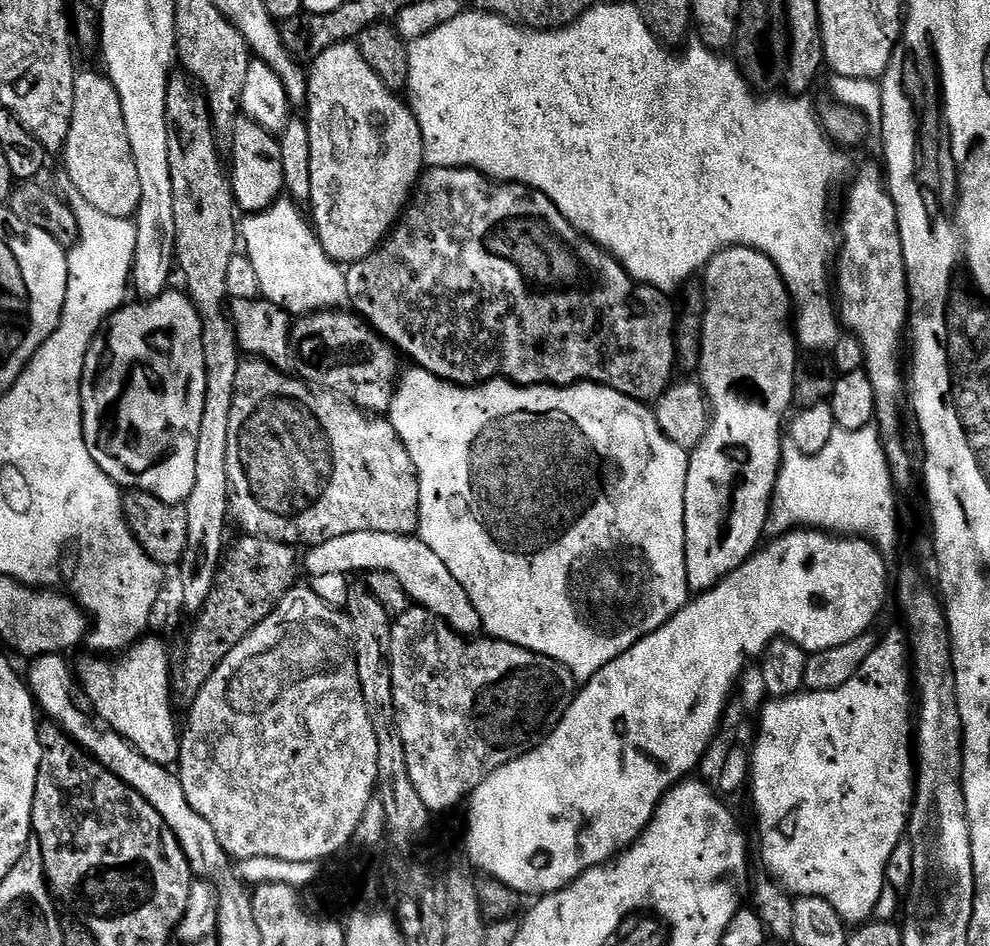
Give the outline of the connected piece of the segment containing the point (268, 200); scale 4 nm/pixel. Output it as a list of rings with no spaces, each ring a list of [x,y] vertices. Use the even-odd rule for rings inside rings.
[[[247,118],[237,119],[235,126],[232,127],[230,139],[232,139],[230,183],[237,209],[244,214],[266,210],[286,192],[279,139],[262,126],[258,126],[258,122]]]

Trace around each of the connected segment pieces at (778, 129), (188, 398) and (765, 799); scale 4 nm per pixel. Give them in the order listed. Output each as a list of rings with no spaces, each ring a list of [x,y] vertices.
[[[598,2],[589,12],[581,14],[575,22],[566,25],[564,28],[558,28],[550,32],[534,32],[526,28],[520,28],[517,24],[509,24],[508,21],[502,19],[501,16],[494,16],[490,12],[482,12],[479,10],[464,10],[458,18],[454,18],[450,22],[446,22],[446,26],[438,26],[438,30],[430,30],[430,34],[426,34],[422,38],[411,41],[408,44],[408,86],[406,89],[406,100],[410,105],[412,112],[416,115],[416,121],[420,127],[422,134],[422,146],[424,147],[424,163],[428,168],[473,168],[476,172],[481,172],[490,180],[503,182],[506,184],[524,184],[527,188],[536,188],[542,194],[546,194],[546,198],[550,198],[550,202],[554,202],[554,206],[558,206],[558,210],[566,218],[566,222],[570,222],[570,226],[574,226],[587,236],[589,240],[595,242],[600,248],[604,248],[610,253],[616,261],[632,276],[633,280],[637,280],[640,284],[648,284],[651,288],[658,288],[665,294],[672,294],[672,291],[679,286],[683,280],[688,280],[692,275],[699,273],[708,267],[709,262],[719,252],[723,252],[725,248],[735,248],[737,245],[741,248],[756,248],[762,254],[766,254],[766,258],[770,258],[774,262],[774,266],[782,274],[784,285],[788,287],[788,295],[792,298],[792,307],[794,309],[794,335],[796,343],[801,349],[804,348],[808,354],[824,354],[831,350],[837,342],[840,341],[842,335],[842,321],[838,315],[838,304],[834,299],[834,284],[830,279],[830,265],[838,256],[838,236],[828,225],[828,191],[836,184],[836,179],[844,172],[844,156],[837,148],[833,141],[828,139],[828,133],[824,130],[821,117],[818,112],[812,109],[812,104],[808,98],[801,98],[791,94],[785,96],[776,96],[777,94],[757,94],[753,89],[749,88],[744,75],[740,73],[739,67],[731,59],[727,60],[727,55],[717,54],[711,48],[704,47],[699,42],[693,42],[681,56],[675,56],[675,51],[669,50],[665,45],[657,40],[656,36],[648,29],[646,22],[642,18],[642,14],[636,8],[635,3],[628,4],[604,4]]]
[[[169,290],[152,300],[135,303],[129,303],[120,311],[111,313],[107,317],[106,331],[92,341],[90,350],[86,354],[84,373],[80,383],[84,445],[86,450],[90,450],[90,458],[94,458],[94,462],[98,462],[100,469],[115,484],[119,484],[121,489],[148,492],[167,504],[183,505],[184,501],[188,499],[190,490],[194,490],[194,454],[198,454],[198,430],[202,426],[202,410],[206,406],[206,358],[202,354],[202,330],[204,327],[195,306],[183,291]]]
[[[901,631],[901,632],[902,632],[902,633],[900,633],[900,632],[892,632],[892,633],[890,633],[890,634],[889,634],[889,636],[888,636],[888,637],[886,637],[886,638],[885,638],[885,640],[884,640],[884,637],[883,637],[883,639],[881,639],[881,640],[880,640],[880,641],[879,641],[879,643],[877,643],[877,645],[876,645],[876,649],[874,649],[874,650],[873,650],[873,652],[872,652],[872,653],[871,653],[871,654],[870,654],[870,658],[866,658],[866,662],[862,662],[862,666],[861,666],[861,667],[860,667],[860,671],[859,671],[859,673],[858,673],[858,675],[857,675],[857,676],[855,676],[855,677],[854,677],[854,678],[850,678],[850,682],[846,682],[846,683],[845,683],[845,684],[843,684],[843,685],[842,685],[842,686],[838,686],[838,687],[837,687],[837,688],[835,688],[835,689],[834,689],[834,690],[826,690],[826,691],[825,691],[825,692],[809,692],[809,691],[807,691],[807,690],[801,690],[801,691],[799,691],[799,692],[797,692],[797,693],[796,693],[796,695],[794,695],[794,696],[782,696],[782,697],[779,697],[779,698],[772,698],[772,699],[769,699],[769,700],[768,700],[768,701],[767,701],[767,703],[765,703],[765,704],[764,704],[764,706],[763,706],[763,707],[762,707],[762,708],[760,708],[760,710],[759,710],[759,712],[758,712],[758,718],[760,718],[760,728],[759,728],[759,724],[758,724],[758,731],[757,731],[757,732],[756,732],[756,733],[755,733],[755,736],[754,736],[754,743],[753,743],[753,745],[752,745],[752,747],[751,747],[751,749],[750,749],[750,792],[751,792],[751,788],[752,788],[752,800],[753,800],[753,802],[754,802],[754,803],[756,803],[756,816],[757,816],[757,818],[758,818],[758,819],[760,819],[760,844],[761,844],[761,848],[760,848],[760,856],[761,856],[761,858],[762,858],[762,859],[764,859],[764,864],[765,864],[765,866],[766,866],[766,867],[768,867],[768,868],[769,868],[769,870],[770,870],[770,871],[772,871],[772,872],[769,872],[769,873],[770,873],[770,876],[771,876],[771,879],[773,879],[773,880],[775,880],[775,881],[776,881],[776,883],[777,883],[777,884],[779,884],[779,885],[780,885],[780,887],[781,887],[781,888],[783,888],[783,889],[784,889],[784,891],[785,891],[785,892],[787,892],[787,893],[789,893],[789,894],[791,894],[791,895],[792,895],[792,896],[793,896],[793,897],[796,897],[796,898],[799,898],[799,897],[802,897],[802,896],[817,896],[817,897],[818,897],[818,898],[826,898],[826,902],[830,902],[830,906],[834,906],[834,910],[838,910],[838,914],[839,914],[839,915],[840,915],[840,917],[841,917],[841,918],[842,918],[842,919],[844,919],[844,922],[845,922],[845,924],[847,924],[847,925],[849,925],[849,926],[859,926],[859,925],[861,925],[861,924],[863,924],[863,923],[865,923],[865,922],[868,922],[868,921],[871,921],[871,920],[872,920],[872,919],[873,919],[873,916],[874,916],[874,913],[872,913],[872,911],[874,911],[874,910],[875,910],[875,908],[876,908],[876,903],[878,903],[878,902],[879,902],[879,900],[880,900],[880,899],[882,899],[882,898],[883,898],[883,896],[884,896],[884,888],[885,888],[885,889],[886,889],[886,877],[887,877],[887,875],[888,875],[888,863],[889,863],[889,862],[890,862],[890,854],[894,854],[894,850],[895,850],[895,849],[896,849],[896,848],[897,848],[897,846],[898,846],[898,845],[899,845],[899,844],[900,844],[900,843],[902,843],[902,841],[903,841],[903,840],[904,840],[904,839],[905,839],[905,836],[906,836],[906,833],[907,833],[907,830],[908,830],[908,817],[909,817],[909,816],[911,816],[911,815],[912,815],[912,806],[913,806],[913,803],[914,803],[914,688],[913,688],[913,685],[912,685],[912,684],[911,684],[911,683],[910,683],[910,648],[909,648],[909,645],[908,645],[908,644],[907,644],[907,643],[906,643],[906,636],[905,636],[905,633],[904,633],[904,632],[903,632],[903,631]]]

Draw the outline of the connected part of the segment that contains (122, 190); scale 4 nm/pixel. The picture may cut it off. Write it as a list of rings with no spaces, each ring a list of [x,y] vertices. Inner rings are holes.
[[[77,71],[74,82],[74,114],[70,134],[64,143],[62,159],[64,159],[64,168],[68,171],[68,180],[76,187],[73,188],[75,195],[86,198],[90,206],[102,210],[102,214],[110,214],[110,218],[127,220],[135,217],[136,209],[140,206],[138,170],[130,150],[130,138],[126,138],[122,102],[107,75],[100,73],[99,76],[96,72]]]

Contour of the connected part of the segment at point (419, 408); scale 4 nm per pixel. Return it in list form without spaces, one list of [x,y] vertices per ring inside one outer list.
[[[412,366],[409,369],[405,376],[403,373],[399,377],[398,383],[395,385],[392,394],[390,419],[398,438],[404,443],[406,450],[410,454],[412,465],[416,467],[416,477],[420,487],[420,526],[418,535],[422,542],[426,542],[426,546],[430,546],[434,550],[434,554],[438,554],[438,558],[442,558],[442,562],[446,562],[446,570],[450,570],[450,574],[454,574],[454,578],[458,578],[458,582],[466,590],[470,602],[474,604],[474,610],[478,612],[481,629],[491,639],[505,640],[514,646],[522,646],[526,650],[542,654],[546,658],[554,658],[554,662],[558,662],[570,670],[570,674],[577,682],[587,682],[592,679],[594,674],[598,674],[598,670],[602,666],[614,662],[614,658],[618,658],[623,652],[630,650],[630,646],[634,646],[643,636],[649,636],[651,632],[657,632],[671,616],[682,611],[690,599],[688,579],[686,578],[686,526],[684,525],[686,478],[688,477],[690,452],[689,449],[670,442],[670,438],[666,438],[666,434],[662,434],[662,426],[658,426],[655,411],[647,403],[630,398],[606,384],[585,382],[583,384],[569,384],[567,388],[558,388],[550,384],[521,386],[512,383],[510,380],[497,378],[489,380],[487,384],[465,386],[462,384],[447,384],[445,380],[440,380],[434,374],[427,372],[425,368]]]

